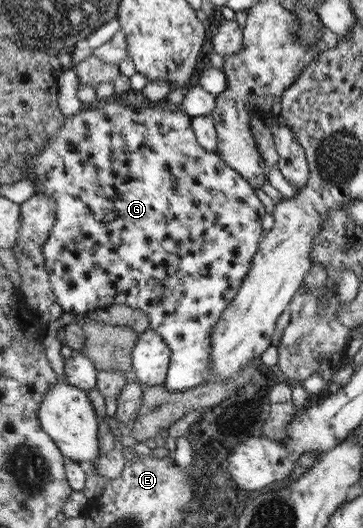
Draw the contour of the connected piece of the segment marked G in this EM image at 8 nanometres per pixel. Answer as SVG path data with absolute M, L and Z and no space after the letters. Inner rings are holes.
M117 97L95 105L83 106L79 114L65 118L64 125L59 132L48 140L45 148L31 158L32 178L37 180L37 193L45 193L53 200L56 209L56 221L50 232L50 237L43 245L43 254L46 257L46 269L53 286L54 294L64 312L77 315L93 312L97 309L106 309L113 304L127 304L146 312L151 322L149 328L162 335L171 349L169 376L166 377L164 387L173 392L193 389L208 383L210 380L211 335L219 317L227 309L230 302L238 294L247 274L250 272L253 258L259 250L261 238L261 218L265 216L265 208L258 198L257 190L244 176L232 168L222 155L209 152L197 139L192 126L192 117L178 110L166 110L153 103L142 104L138 110L128 106L127 99Z

